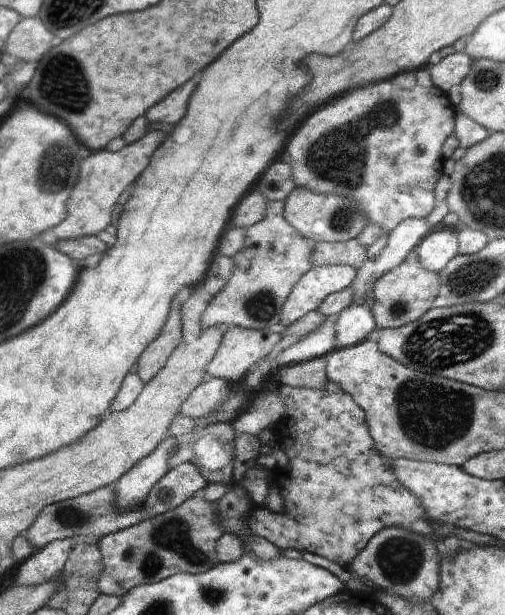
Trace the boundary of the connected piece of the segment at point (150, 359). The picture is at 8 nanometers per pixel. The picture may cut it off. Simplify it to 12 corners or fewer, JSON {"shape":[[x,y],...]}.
{"shape":[[172,307],[164,331],[138,362],[144,385],[183,341],[183,318]]}

